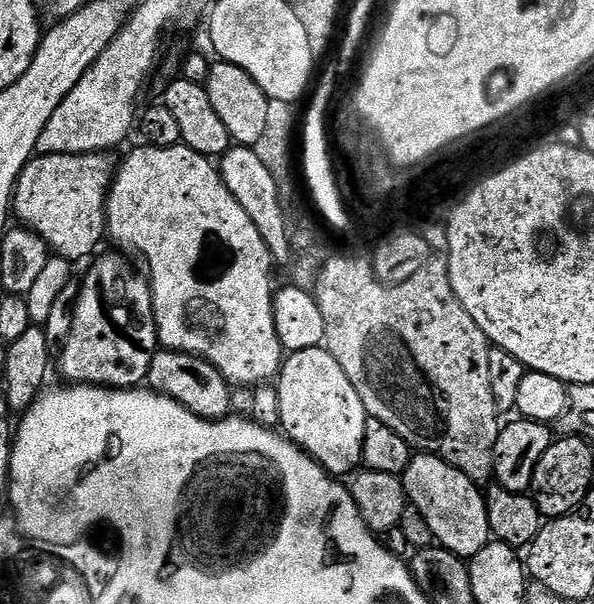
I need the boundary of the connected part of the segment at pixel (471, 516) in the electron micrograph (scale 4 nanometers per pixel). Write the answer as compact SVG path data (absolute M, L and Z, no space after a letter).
M418 452L411 457L408 468L400 477L409 505L418 510L424 520L428 520L428 528L432 528L437 545L457 558L469 560L491 542L485 493L479 483L469 479L464 472L458 471L436 454Z

